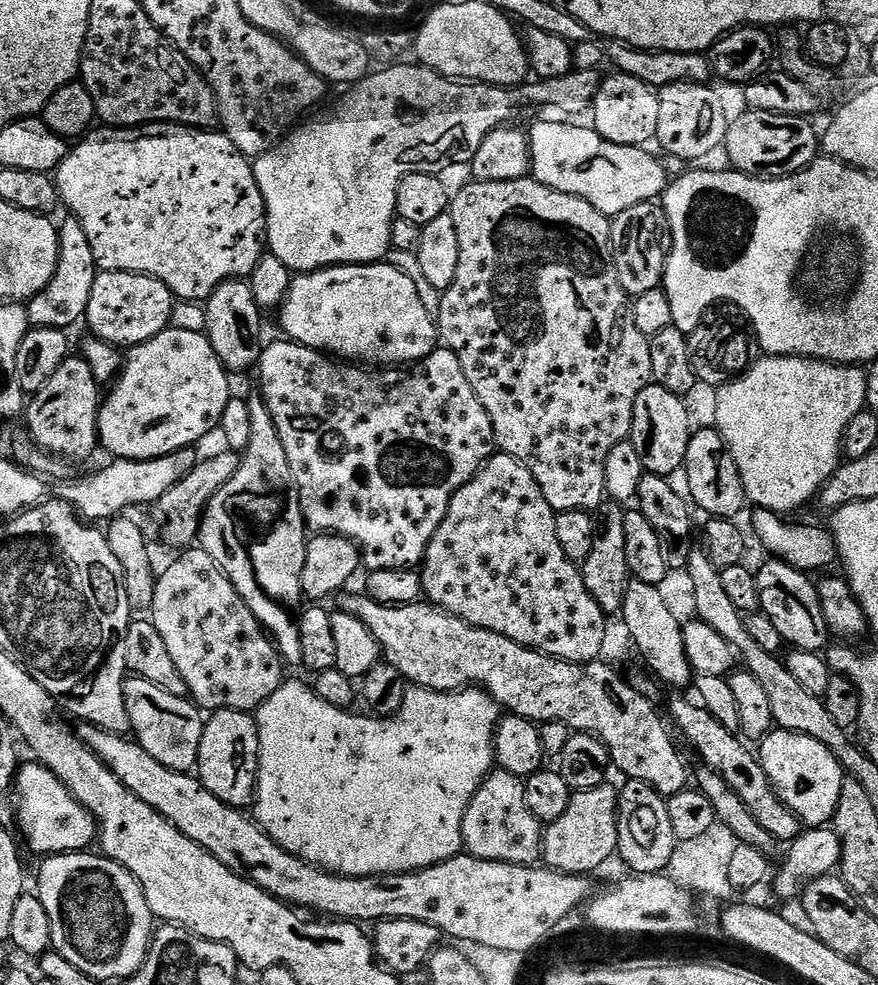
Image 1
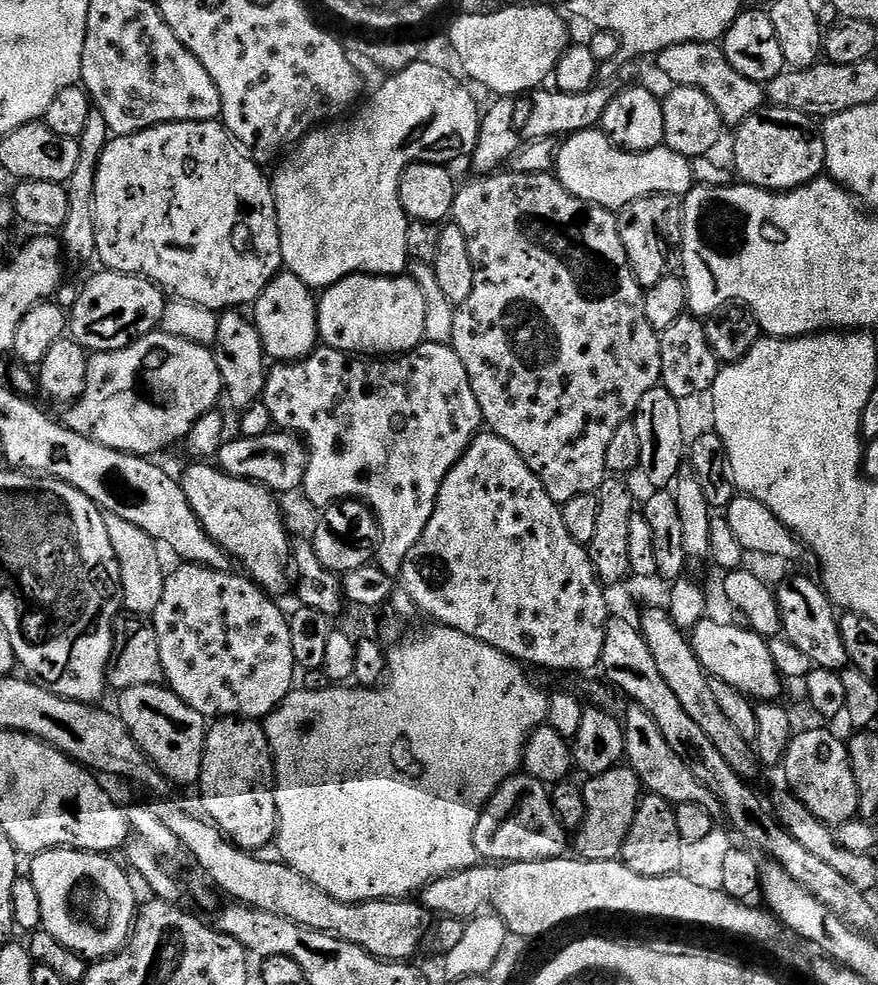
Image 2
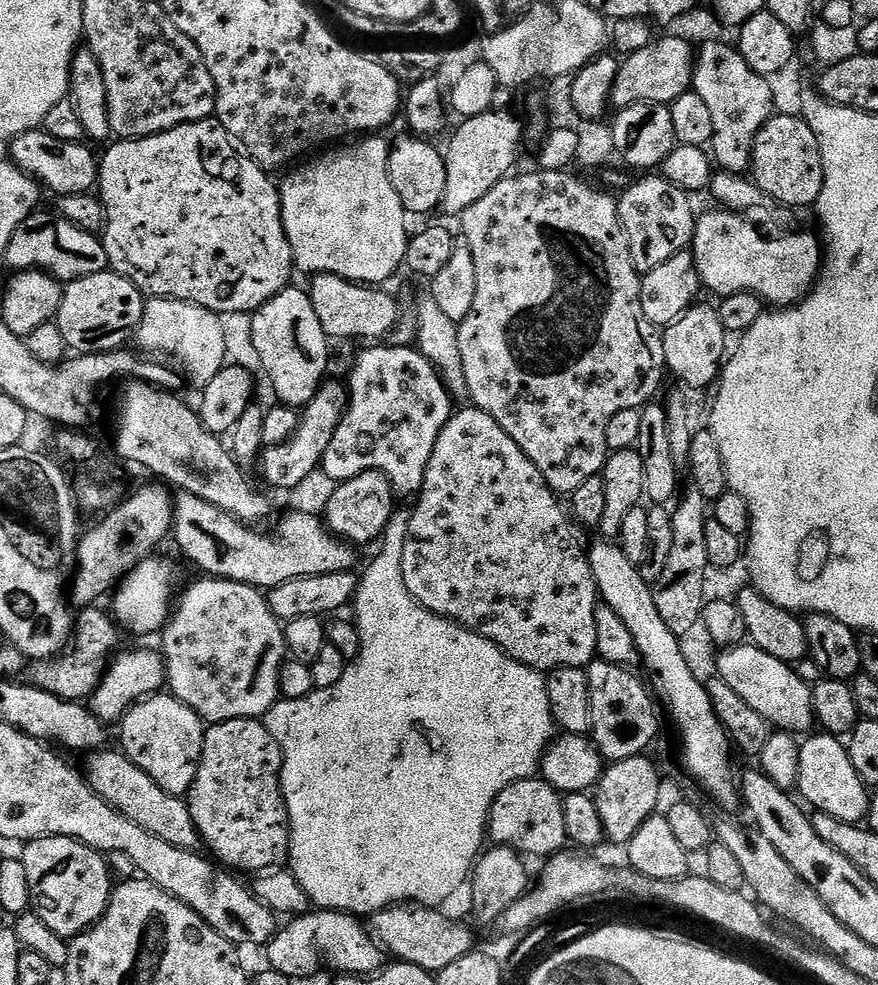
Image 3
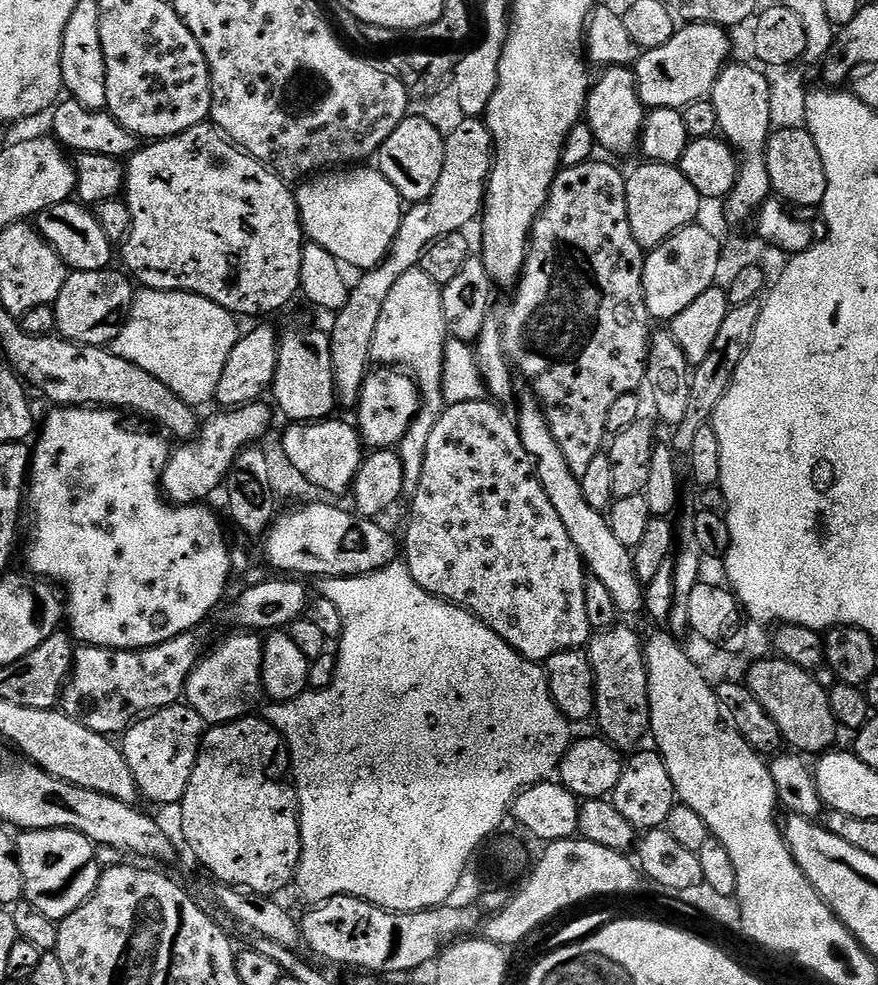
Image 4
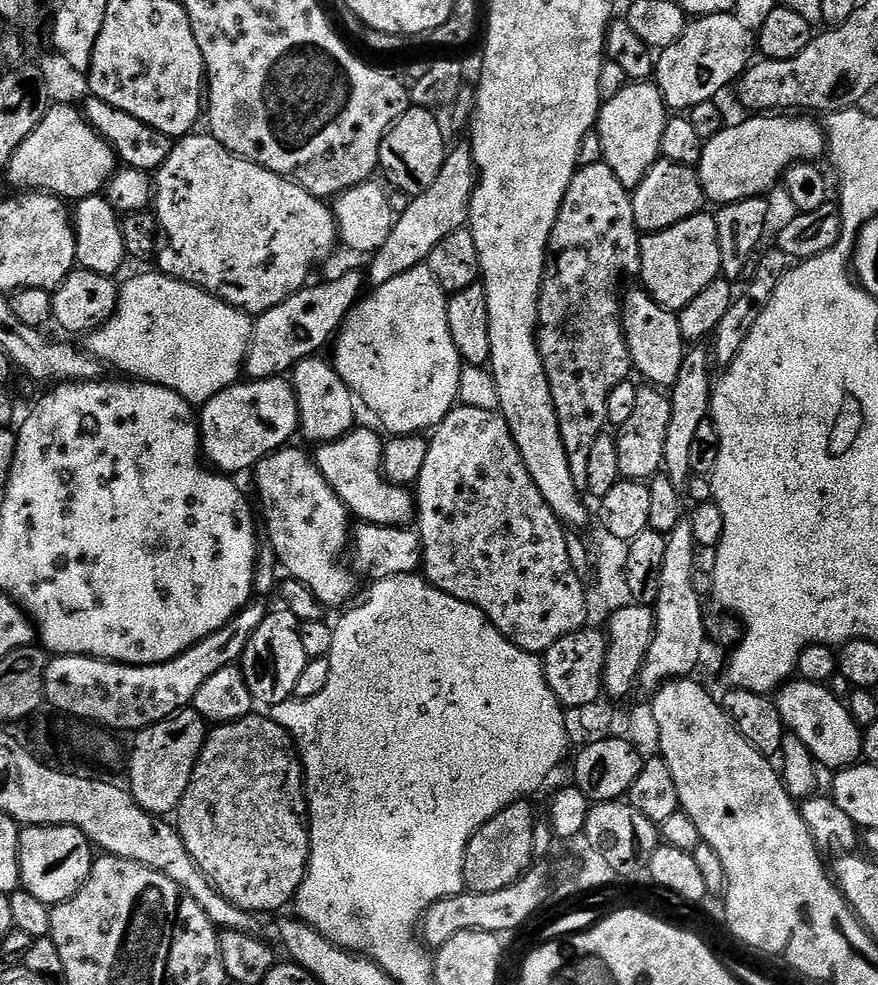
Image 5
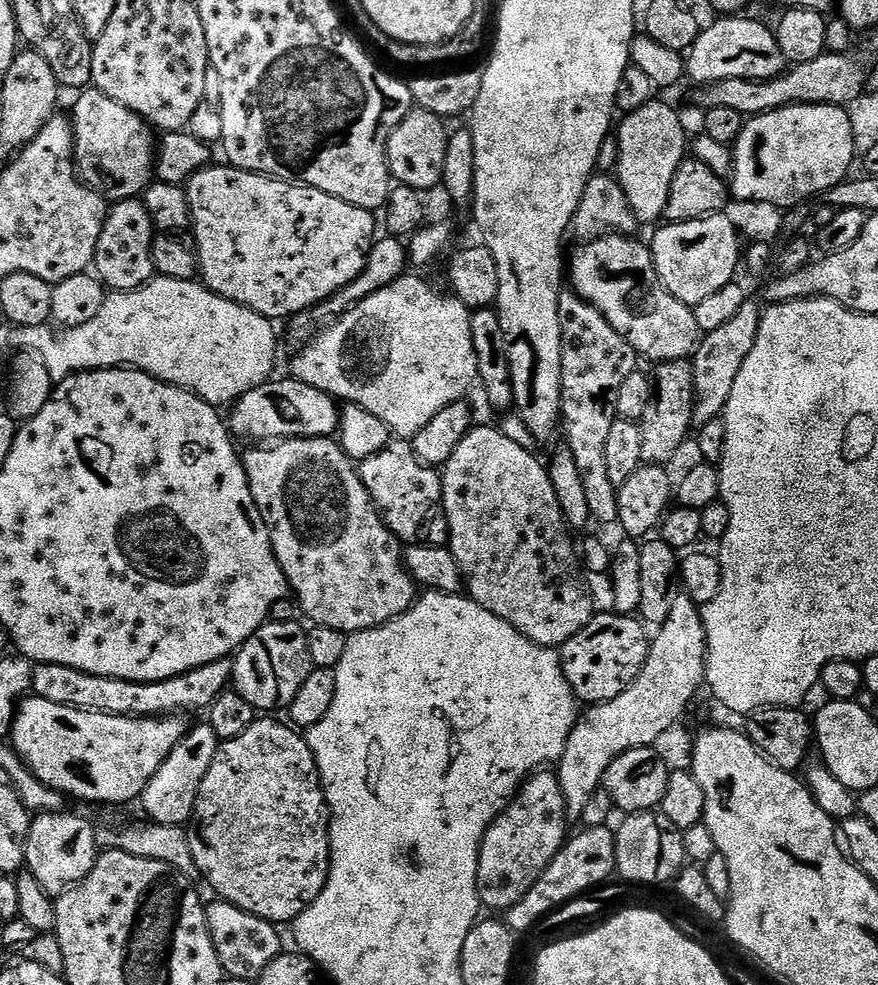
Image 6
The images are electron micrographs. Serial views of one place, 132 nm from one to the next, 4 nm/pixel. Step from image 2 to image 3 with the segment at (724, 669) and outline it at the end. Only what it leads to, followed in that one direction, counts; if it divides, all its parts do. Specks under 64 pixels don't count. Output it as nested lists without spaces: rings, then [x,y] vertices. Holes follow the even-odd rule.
[[[740,642],[725,647],[717,655],[716,671],[719,679],[732,687],[754,710],[758,710],[758,714],[762,714],[762,718],[766,718],[773,729],[793,734],[813,731],[812,689],[799,677],[793,665],[770,658],[766,650],[758,650],[758,646],[751,642]]]

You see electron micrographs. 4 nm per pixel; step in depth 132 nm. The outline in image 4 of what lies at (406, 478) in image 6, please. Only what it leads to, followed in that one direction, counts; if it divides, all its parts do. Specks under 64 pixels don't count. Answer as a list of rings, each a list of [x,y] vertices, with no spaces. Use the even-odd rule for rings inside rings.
[[[336,419],[289,423],[289,428],[283,429],[281,438],[286,457],[290,458],[298,473],[308,479],[316,490],[329,492],[332,496],[340,496],[343,492],[345,495],[351,489],[352,480],[366,455],[359,431],[349,421],[348,425],[346,421]]]

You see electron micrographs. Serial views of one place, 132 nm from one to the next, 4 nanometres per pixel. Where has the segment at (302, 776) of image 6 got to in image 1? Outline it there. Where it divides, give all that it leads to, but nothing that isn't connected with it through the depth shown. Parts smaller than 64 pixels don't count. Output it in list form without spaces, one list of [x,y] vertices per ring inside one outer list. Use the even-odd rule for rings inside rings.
[[[222,710],[213,712],[205,719],[202,742],[198,746],[198,762],[195,771],[198,778],[214,794],[214,798],[222,798],[224,804],[231,808],[243,809],[244,804],[251,805],[256,795],[256,774],[260,770],[260,739],[255,715],[238,710]]]

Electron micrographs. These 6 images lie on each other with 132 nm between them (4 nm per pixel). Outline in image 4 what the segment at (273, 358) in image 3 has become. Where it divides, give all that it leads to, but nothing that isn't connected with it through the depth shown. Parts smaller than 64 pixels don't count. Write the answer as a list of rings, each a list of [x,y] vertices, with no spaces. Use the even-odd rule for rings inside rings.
[[[292,328],[279,337],[277,350],[277,370],[271,385],[271,395],[276,395],[276,404],[280,412],[292,422],[315,422],[327,420],[338,408],[336,387],[334,386],[334,370],[330,366],[330,342],[327,331],[319,332],[316,328]]]

